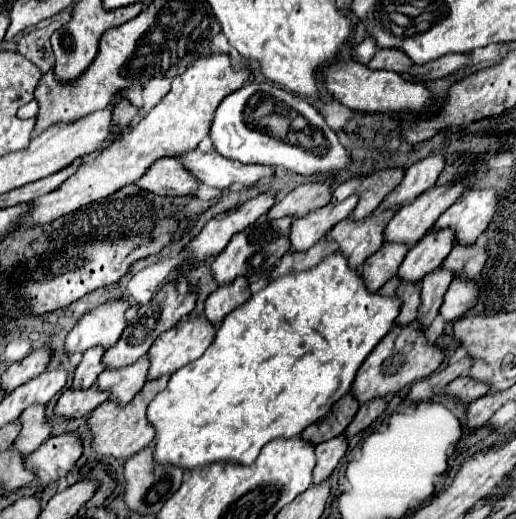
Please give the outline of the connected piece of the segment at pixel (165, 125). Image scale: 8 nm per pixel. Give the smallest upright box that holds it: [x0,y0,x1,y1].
[17,54,249,226]

